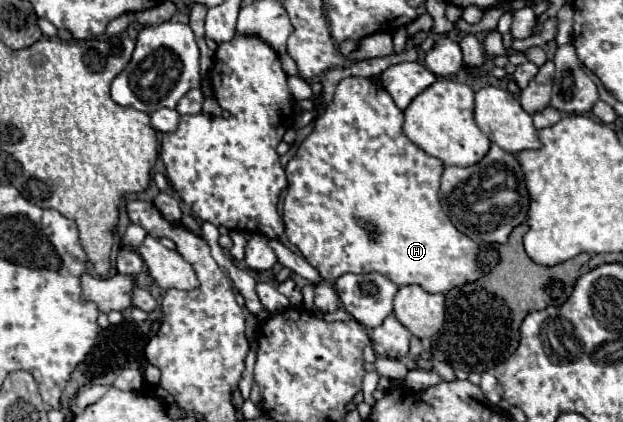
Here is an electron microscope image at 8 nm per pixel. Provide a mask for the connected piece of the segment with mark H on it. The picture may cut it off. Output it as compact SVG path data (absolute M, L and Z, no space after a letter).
M349 76L345 80L341 80L337 84L335 96L331 100L331 104L325 108L325 112L315 120L315 128L313 132L301 142L301 146L297 148L297 154L289 160L289 164L285 166L287 172L287 180L289 180L289 192L283 200L283 222L285 222L285 232L289 236L289 242L295 244L301 254L305 256L305 260L315 266L321 276L329 282L335 282L339 276L343 274L367 274L367 272L379 272L385 274L389 280L393 280L397 286L407 286L407 284L419 284L423 290L427 292L449 292L455 286L463 286L467 282L475 282L483 276L483 270L477 266L477 252L479 246L467 238L465 234L461 234L449 220L449 216L441 210L439 204L439 180L443 174L443 162L437 158L427 156L425 152L421 152L405 134L403 134L403 110L399 110L395 106L395 102L391 100L389 92L371 78L361 78L361 76Z

